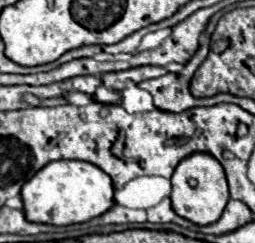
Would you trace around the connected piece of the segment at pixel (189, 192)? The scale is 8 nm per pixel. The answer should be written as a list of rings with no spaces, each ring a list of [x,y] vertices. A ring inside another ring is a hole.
[[[196,152],[196,154],[184,158],[172,174],[170,200],[172,200],[172,208],[178,216],[182,216],[198,226],[208,226],[208,224],[214,224],[216,220],[220,220],[220,216],[224,214],[224,208],[230,200],[226,174],[224,174],[224,168],[220,166],[220,162],[214,156],[204,154],[204,152]]]

